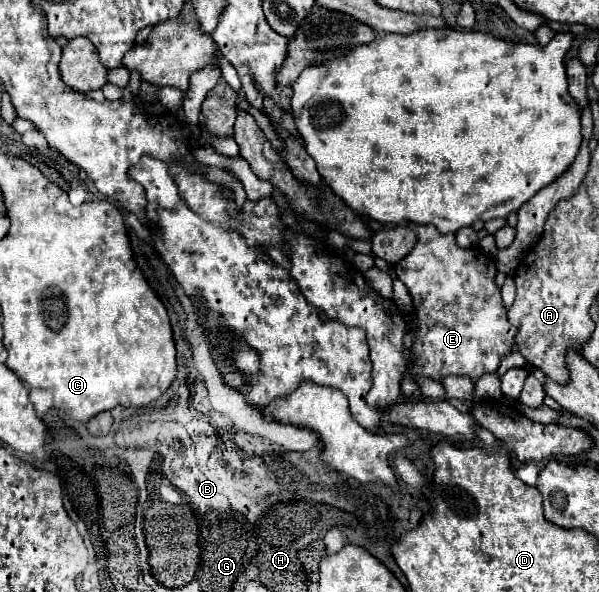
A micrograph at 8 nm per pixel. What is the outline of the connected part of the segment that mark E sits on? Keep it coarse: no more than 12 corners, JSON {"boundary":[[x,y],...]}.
{"boundary":[[413,225],[397,263],[419,325],[403,377],[497,371],[513,351],[495,259]]}

